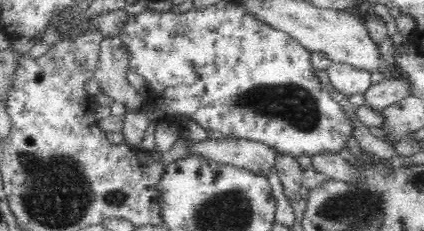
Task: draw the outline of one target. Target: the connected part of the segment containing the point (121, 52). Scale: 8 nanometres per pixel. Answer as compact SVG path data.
M105 36L100 43L100 53L94 76L99 81L100 91L117 103L123 103L127 110L146 109L145 98L127 80L128 53L121 36Z

